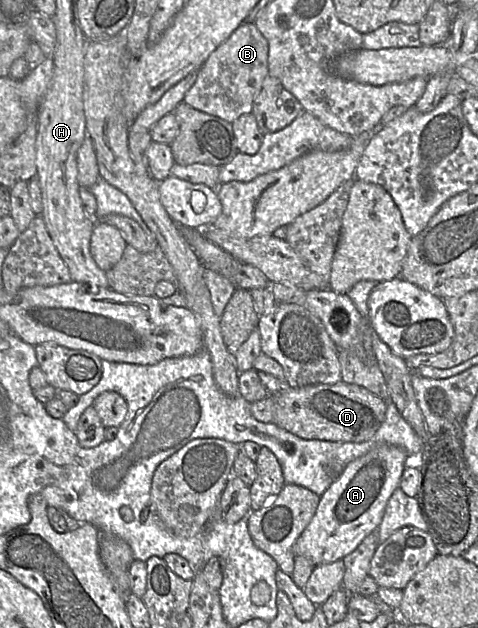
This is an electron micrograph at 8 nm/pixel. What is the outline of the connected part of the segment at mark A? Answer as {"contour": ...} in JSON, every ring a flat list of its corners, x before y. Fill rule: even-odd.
{"contour":[[381,444,365,455,350,462,338,478,320,497,317,510,294,544,295,556,304,556,314,566,342,560,353,552,359,544,372,532,378,530,386,505,393,492,399,488,400,480,406,468,407,453,398,446]]}

